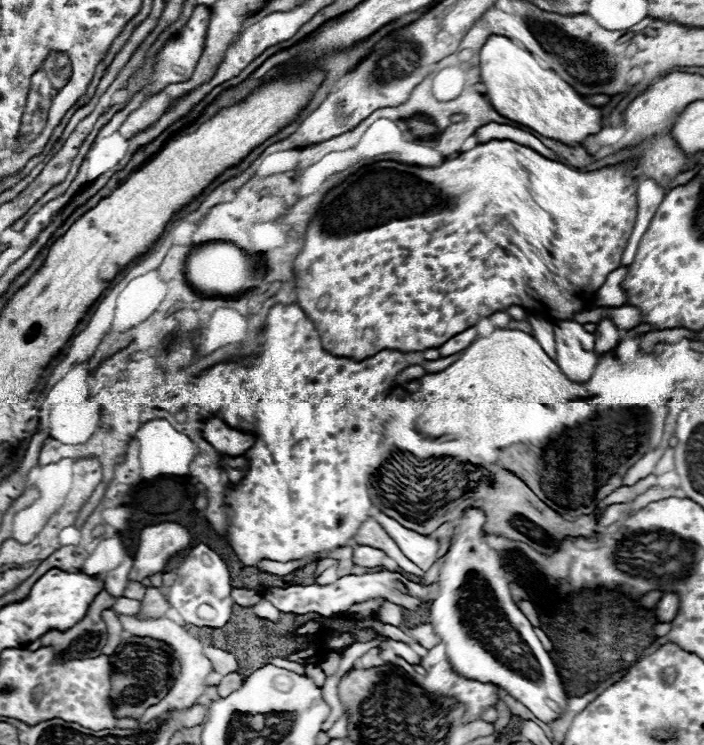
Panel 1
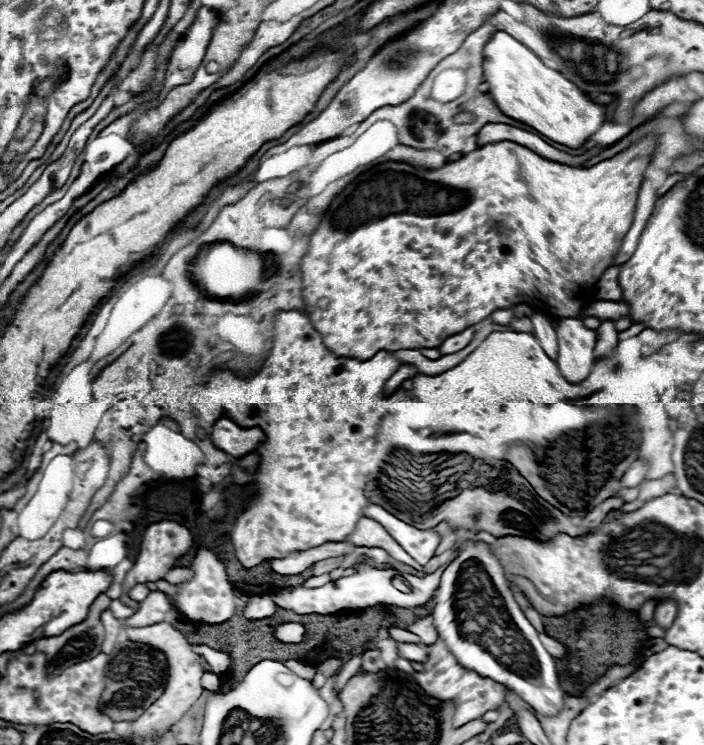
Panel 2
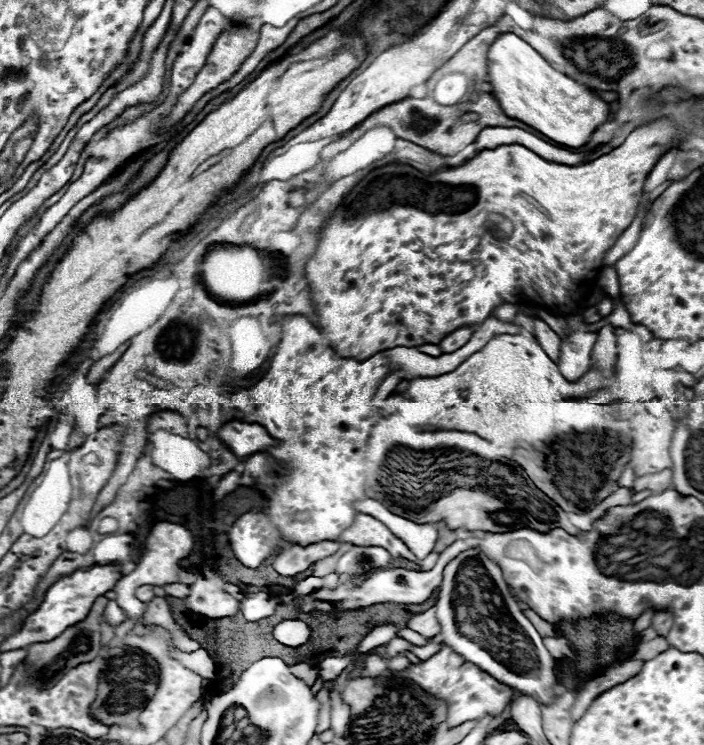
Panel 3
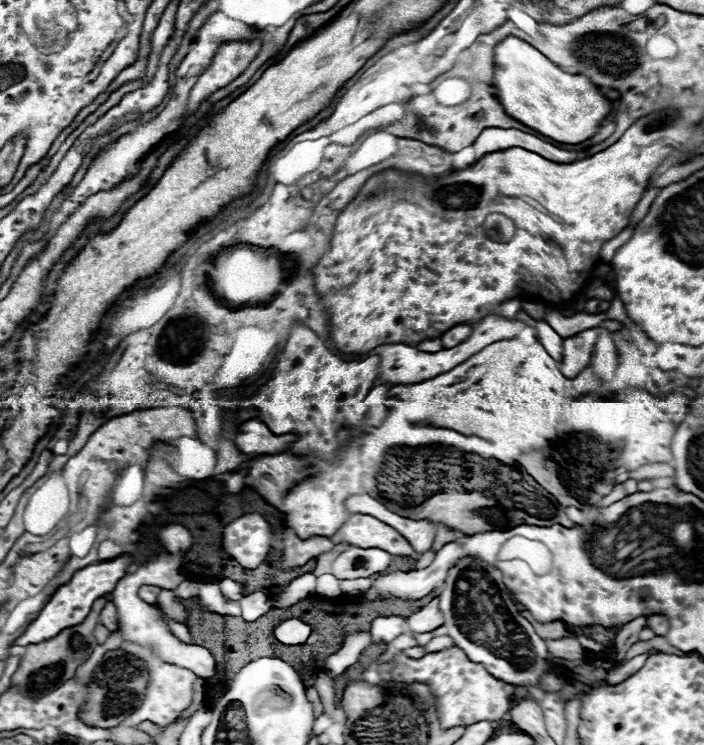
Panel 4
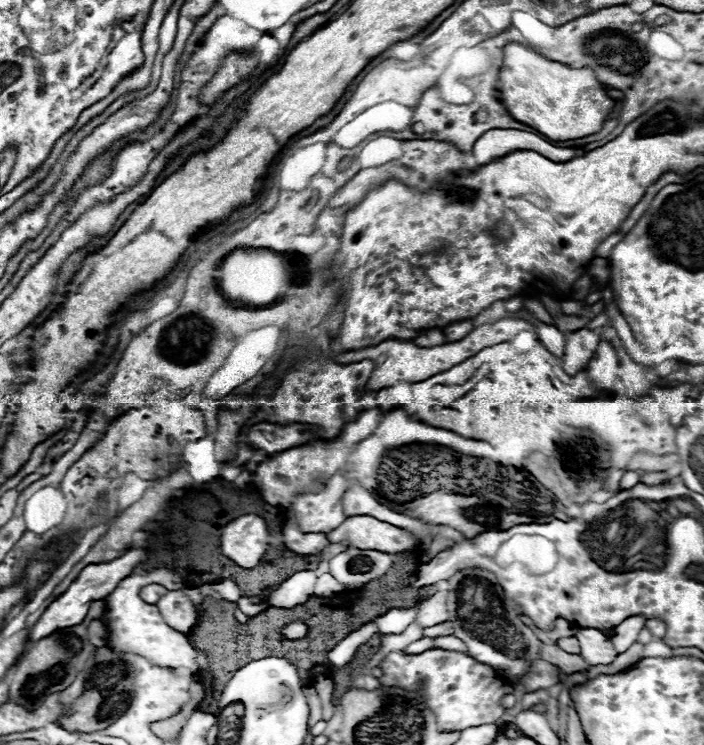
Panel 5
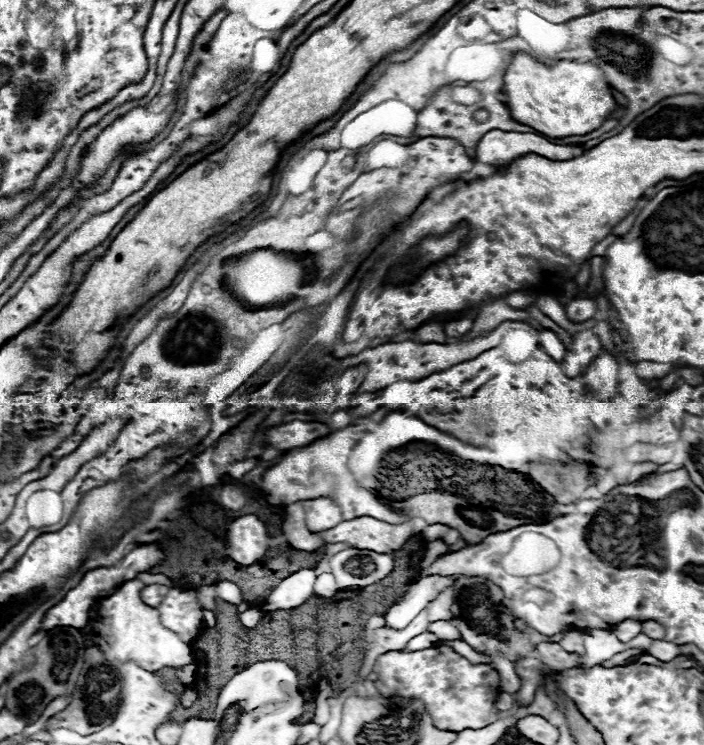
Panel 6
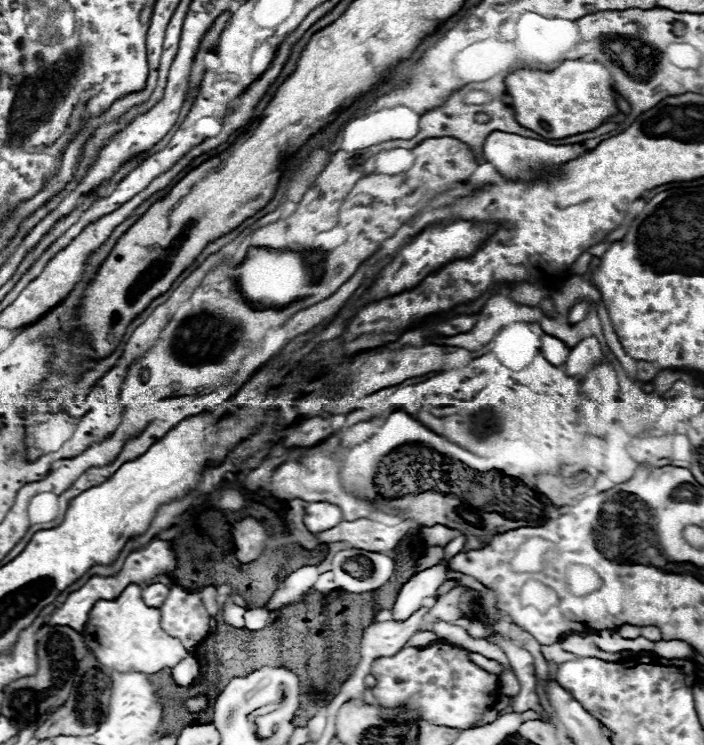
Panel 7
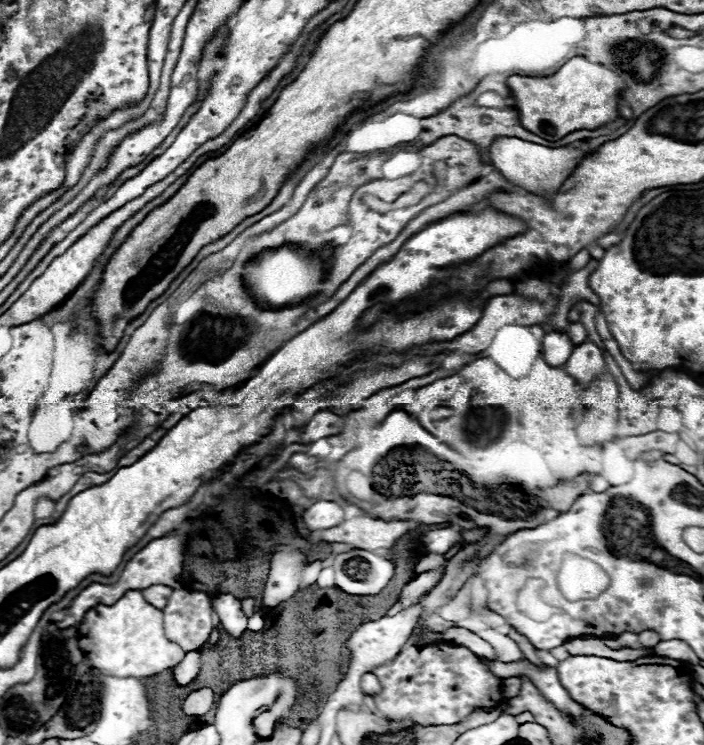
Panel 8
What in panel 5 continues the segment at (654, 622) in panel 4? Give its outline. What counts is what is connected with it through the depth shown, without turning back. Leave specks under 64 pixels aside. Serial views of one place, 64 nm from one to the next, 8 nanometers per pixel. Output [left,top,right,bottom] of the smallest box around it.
[646,618,666,638]

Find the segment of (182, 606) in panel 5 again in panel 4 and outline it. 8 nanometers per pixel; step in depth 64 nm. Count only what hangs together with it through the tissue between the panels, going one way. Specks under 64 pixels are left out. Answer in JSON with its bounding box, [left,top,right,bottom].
[158,590,186,622]

